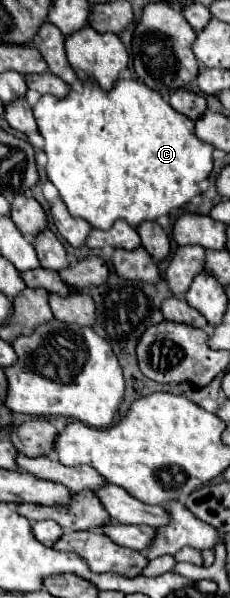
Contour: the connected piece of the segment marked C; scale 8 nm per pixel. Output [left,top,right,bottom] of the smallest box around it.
[33,79,213,229]

